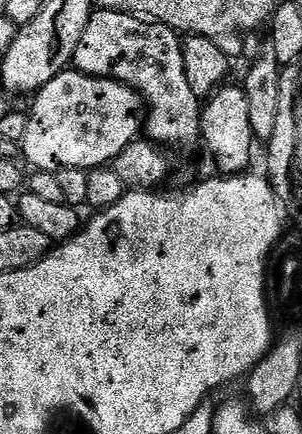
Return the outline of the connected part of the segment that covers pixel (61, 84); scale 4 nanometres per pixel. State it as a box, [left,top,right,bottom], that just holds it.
[22,71,142,174]

